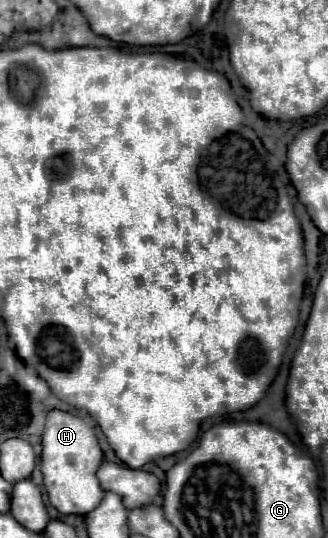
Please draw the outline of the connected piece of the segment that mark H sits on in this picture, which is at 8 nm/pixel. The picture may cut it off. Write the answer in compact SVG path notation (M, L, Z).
M52 410L46 418L46 430L42 434L42 458L40 458L40 470L44 474L44 488L48 492L50 504L60 514L88 514L102 502L104 490L98 484L96 470L104 460L102 448L98 444L98 438L94 434L94 428L88 426L82 418Z

